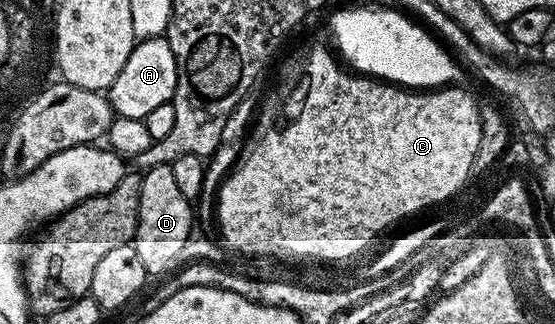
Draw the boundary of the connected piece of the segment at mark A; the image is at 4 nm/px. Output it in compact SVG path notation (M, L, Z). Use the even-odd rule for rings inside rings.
M166 37L144 38L136 41L125 68L113 80L109 91L112 111L120 118L144 118L153 108L172 101L177 88L177 60L173 48L169 48Z

